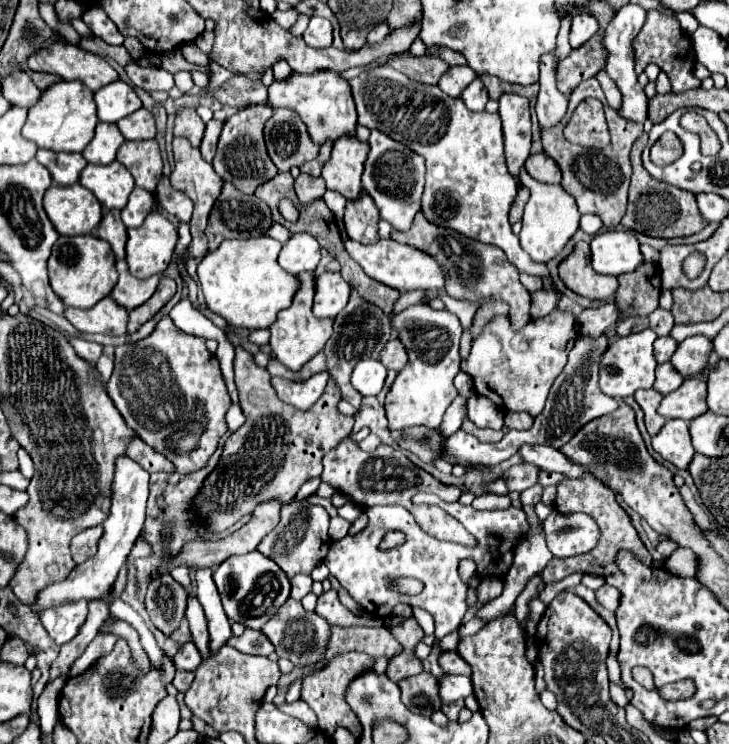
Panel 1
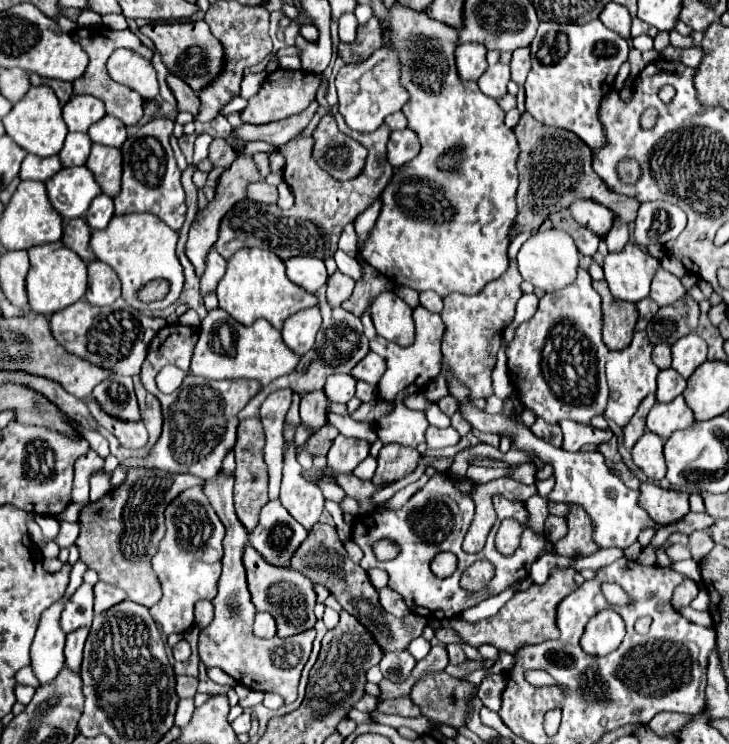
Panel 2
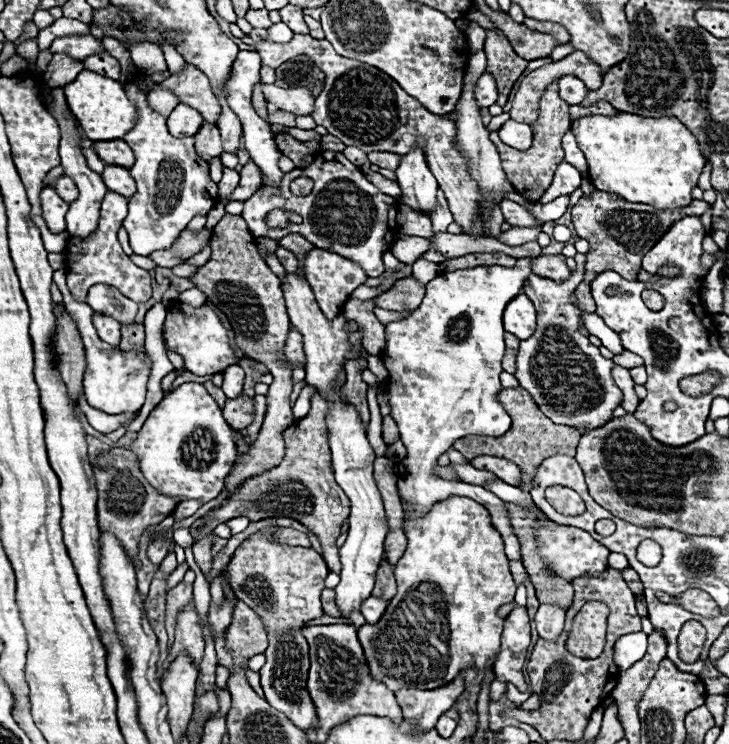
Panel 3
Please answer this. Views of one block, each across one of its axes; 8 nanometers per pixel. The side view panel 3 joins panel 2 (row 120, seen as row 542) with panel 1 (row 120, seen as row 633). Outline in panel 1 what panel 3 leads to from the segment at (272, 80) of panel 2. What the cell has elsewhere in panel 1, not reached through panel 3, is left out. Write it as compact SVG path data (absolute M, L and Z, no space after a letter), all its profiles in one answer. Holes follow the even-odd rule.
M278 108L278 112L266 122L264 140L278 172L288 172L292 166L302 166L304 162L314 160L320 148L310 138L300 116L288 108Z

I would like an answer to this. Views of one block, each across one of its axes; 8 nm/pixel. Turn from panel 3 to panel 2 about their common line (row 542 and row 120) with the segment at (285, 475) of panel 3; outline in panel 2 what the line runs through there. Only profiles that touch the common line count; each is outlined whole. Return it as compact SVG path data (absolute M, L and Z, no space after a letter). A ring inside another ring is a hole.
M326 114L320 120L312 136L316 140L314 158L318 166L326 170L334 180L352 180L362 172L368 150L360 142L342 134L332 114Z

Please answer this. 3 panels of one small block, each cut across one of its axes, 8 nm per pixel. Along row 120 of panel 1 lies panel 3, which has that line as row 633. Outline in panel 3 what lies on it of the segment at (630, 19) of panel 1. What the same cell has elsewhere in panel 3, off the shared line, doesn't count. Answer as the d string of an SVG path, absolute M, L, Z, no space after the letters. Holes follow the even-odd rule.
M624 634L614 644L614 662L620 670L630 668L634 662L642 660L646 654L646 634Z

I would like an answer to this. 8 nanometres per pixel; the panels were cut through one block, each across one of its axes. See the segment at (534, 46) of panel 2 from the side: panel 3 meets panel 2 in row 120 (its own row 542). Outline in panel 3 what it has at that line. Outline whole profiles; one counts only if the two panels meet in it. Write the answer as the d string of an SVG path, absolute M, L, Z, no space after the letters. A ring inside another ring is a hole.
M560 524L540 526L538 528L538 548L548 568L554 570L554 574L558 574L560 578L566 578L568 582L572 582L574 578L586 576L586 574L590 576L600 574L608 566L610 550L602 546L598 540L594 540L588 532L574 528L574 526L560 526Z

